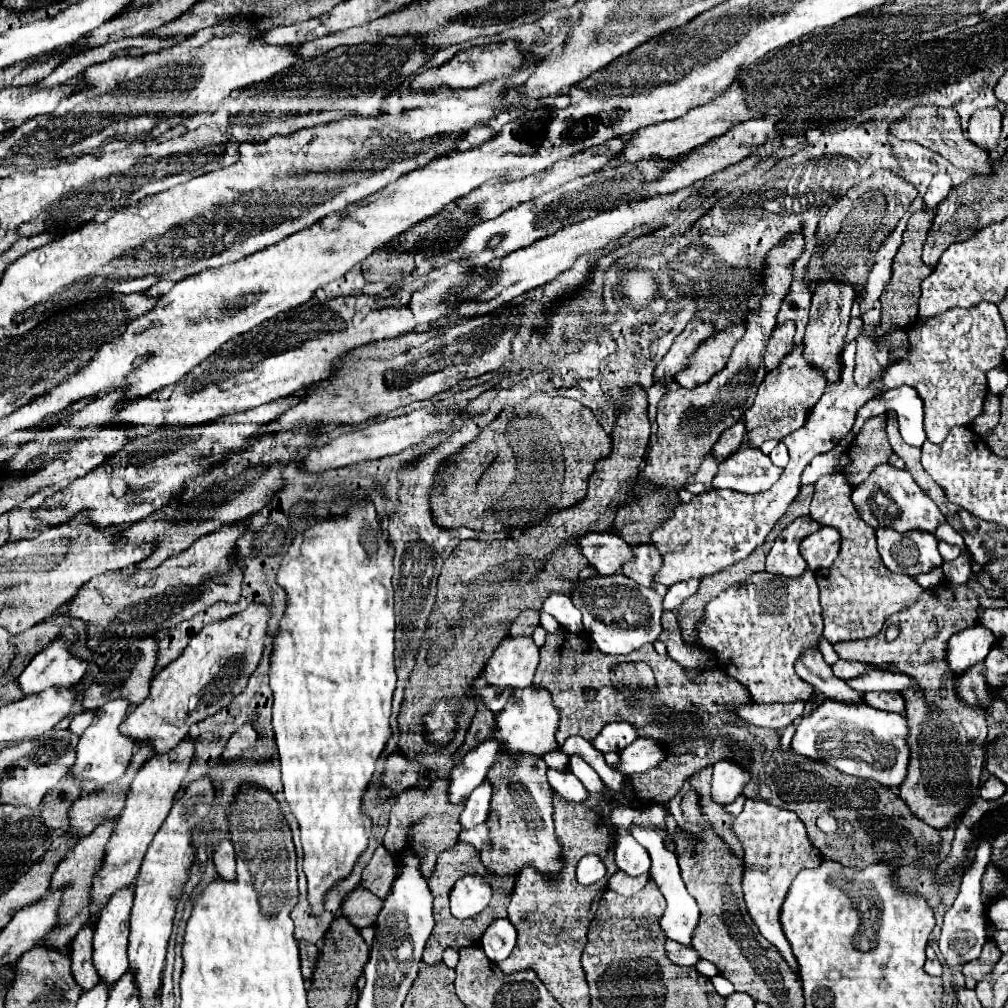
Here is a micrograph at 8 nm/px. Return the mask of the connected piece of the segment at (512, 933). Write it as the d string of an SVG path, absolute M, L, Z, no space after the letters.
M496 919L482 935L480 945L492 963L504 961L516 943L516 929L508 919Z

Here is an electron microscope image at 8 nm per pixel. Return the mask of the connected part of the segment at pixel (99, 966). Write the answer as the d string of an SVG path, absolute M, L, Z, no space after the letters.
M132 887L118 891L106 909L100 915L100 921L96 923L94 929L94 939L92 939L92 965L96 967L96 973L100 975L100 981L108 987L114 987L114 983L128 971L128 955L126 955L126 943L128 943L128 919L130 919L130 909L132 909Z

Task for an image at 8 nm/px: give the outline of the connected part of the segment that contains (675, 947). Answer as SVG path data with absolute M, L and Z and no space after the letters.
M666 941L664 949L668 951L668 959L672 959L672 963L680 965L680 967L688 967L688 965L696 965L698 963L698 951L696 949L686 949L674 941Z

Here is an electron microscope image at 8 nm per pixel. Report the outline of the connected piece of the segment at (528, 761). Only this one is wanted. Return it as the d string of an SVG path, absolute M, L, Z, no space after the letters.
M528 755L518 763L512 759L500 759L486 775L486 781L492 783L492 801L486 819L486 825L492 831L492 839L488 839L488 847L484 847L480 859L500 877L516 877L526 865L534 865L548 877L556 877L556 873L562 869L560 845L556 841L552 821L552 787L548 783L546 771L548 765L542 759Z

